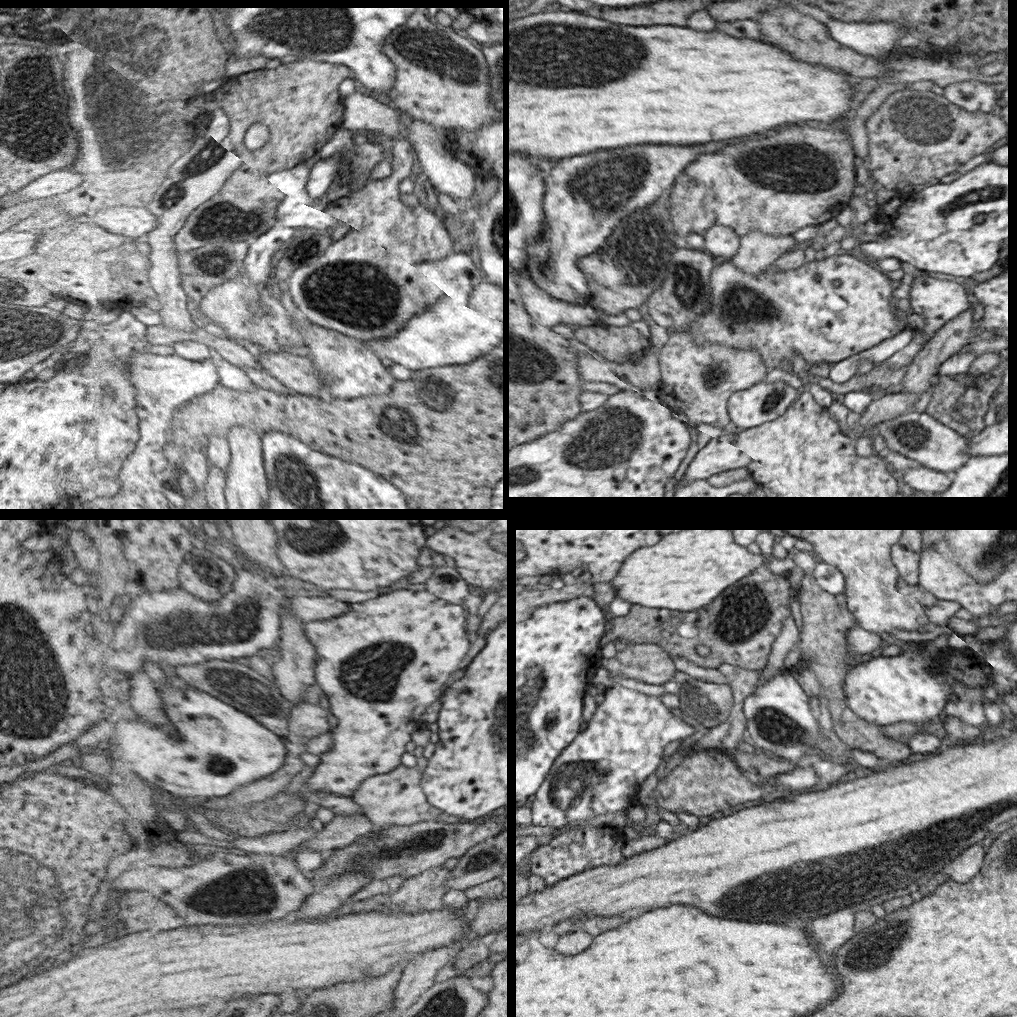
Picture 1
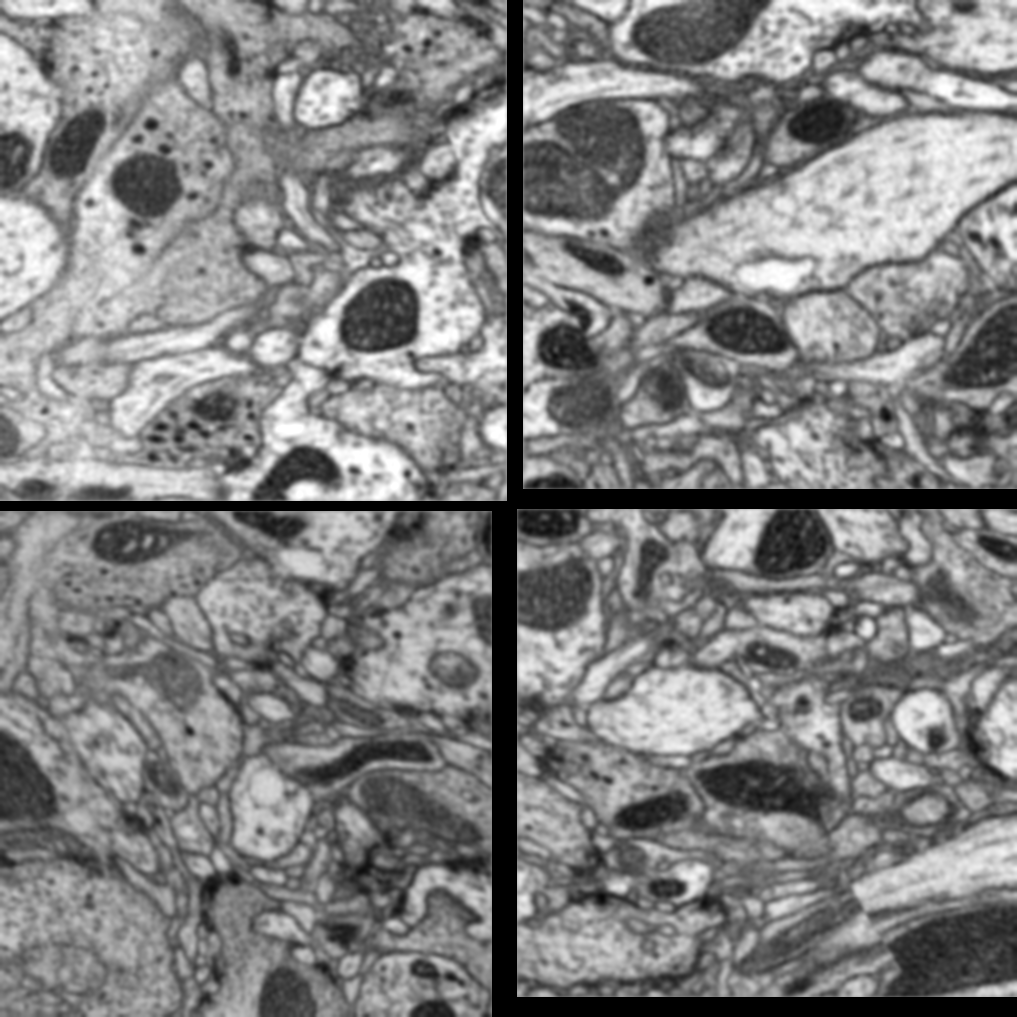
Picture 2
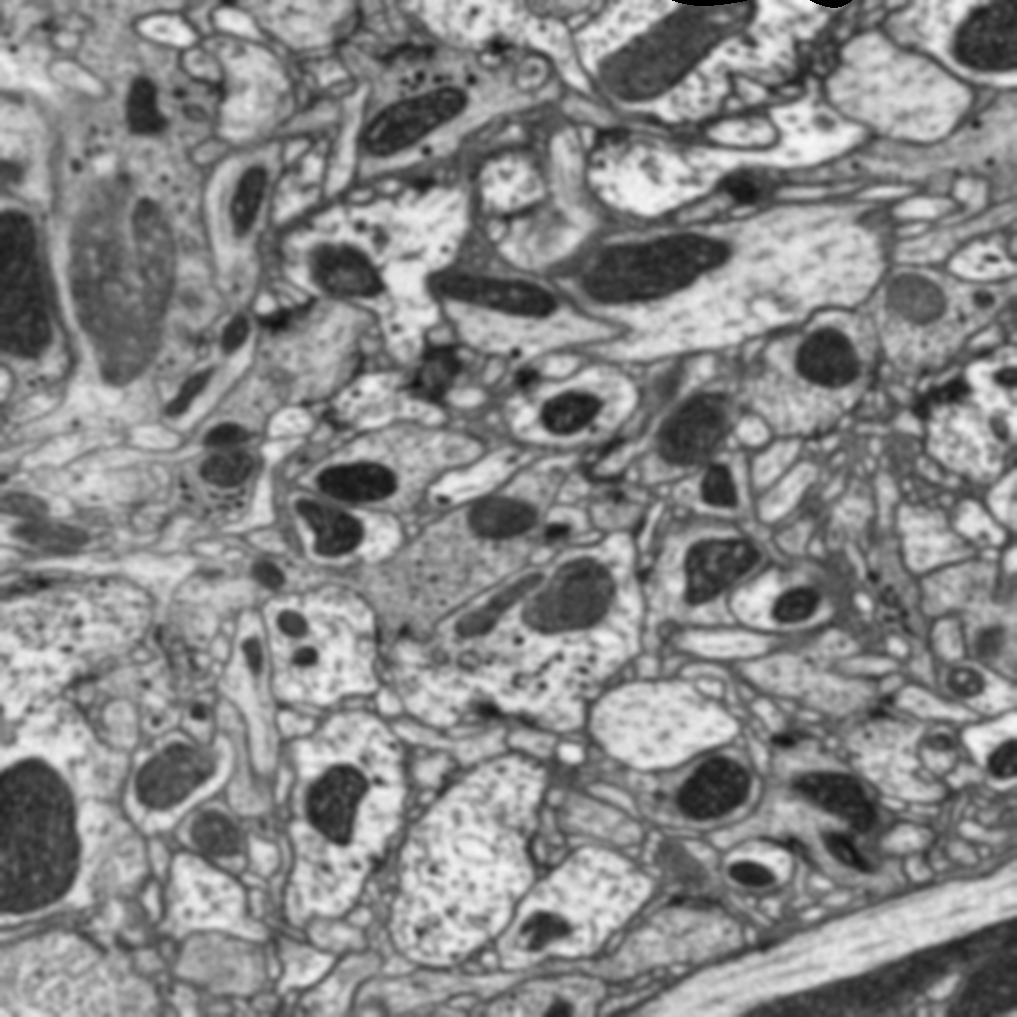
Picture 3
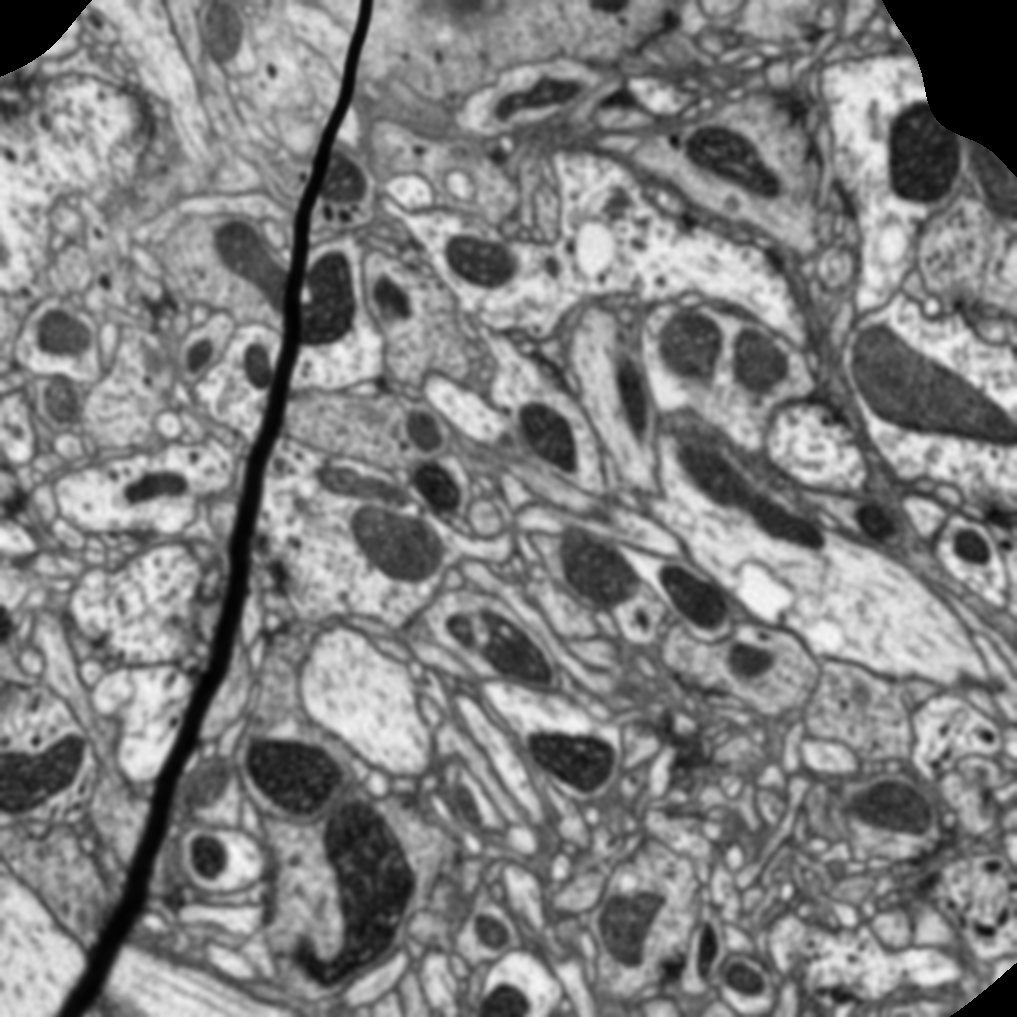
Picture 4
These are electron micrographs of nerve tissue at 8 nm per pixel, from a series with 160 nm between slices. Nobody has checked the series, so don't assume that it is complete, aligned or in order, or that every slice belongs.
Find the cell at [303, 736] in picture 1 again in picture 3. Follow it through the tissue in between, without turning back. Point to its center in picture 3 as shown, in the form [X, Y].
[264, 856]

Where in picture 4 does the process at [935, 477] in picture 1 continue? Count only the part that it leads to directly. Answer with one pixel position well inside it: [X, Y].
[524, 892]

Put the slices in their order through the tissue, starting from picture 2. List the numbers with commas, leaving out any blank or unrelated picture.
2, 4, 3, 1

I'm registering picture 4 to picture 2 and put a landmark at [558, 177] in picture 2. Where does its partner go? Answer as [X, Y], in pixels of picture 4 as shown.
[690, 355]

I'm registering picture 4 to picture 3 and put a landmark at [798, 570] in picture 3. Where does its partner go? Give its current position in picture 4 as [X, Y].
[572, 737]

